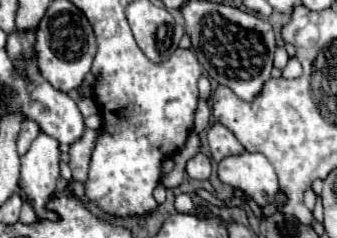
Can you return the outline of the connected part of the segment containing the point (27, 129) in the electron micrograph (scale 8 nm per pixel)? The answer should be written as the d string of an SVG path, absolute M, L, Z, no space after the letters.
M25 120L25 122L21 124L21 132L19 132L19 138L17 138L17 152L19 152L19 154L25 154L25 150L29 150L29 146L31 146L31 142L37 138L37 134L39 134L37 122Z

